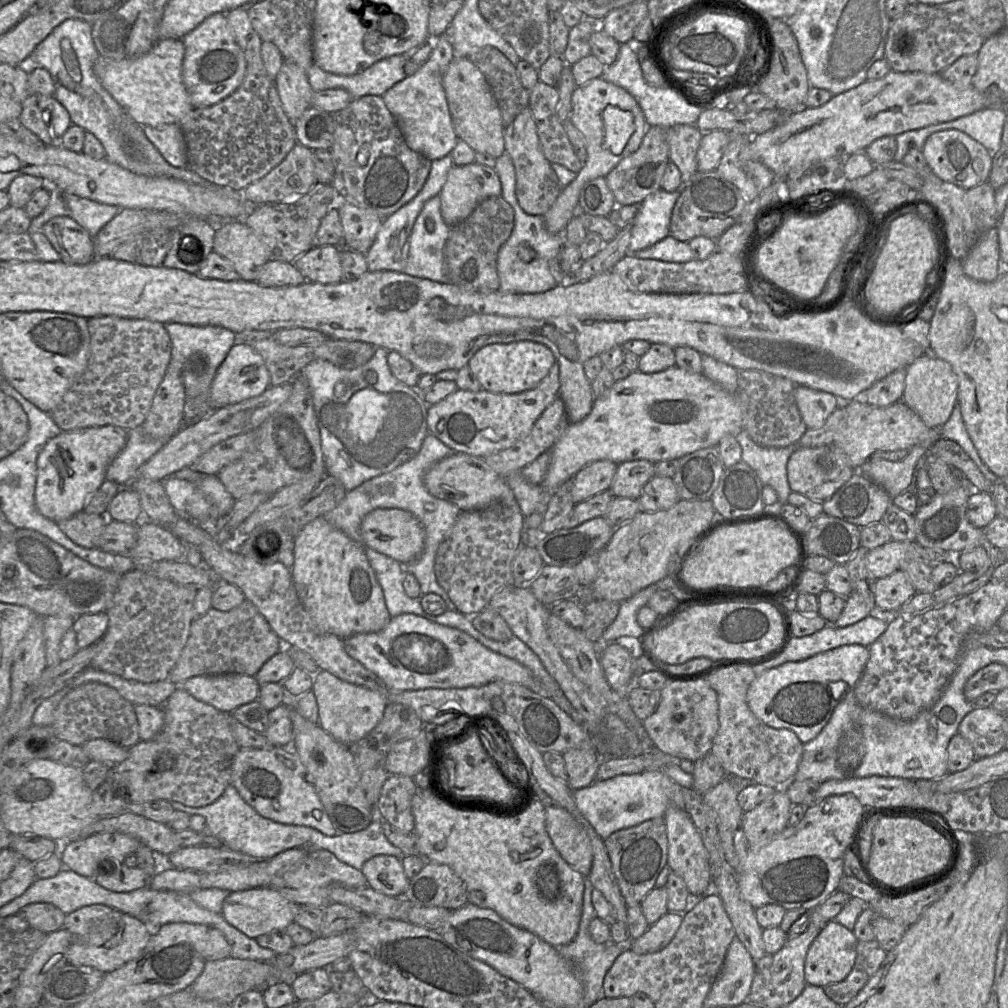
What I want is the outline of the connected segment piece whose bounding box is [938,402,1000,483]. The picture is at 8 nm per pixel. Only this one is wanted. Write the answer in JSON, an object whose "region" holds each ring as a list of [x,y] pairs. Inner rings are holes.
{"region":[[[955,403],[949,419],[939,429],[939,435],[942,438],[953,440],[957,442],[969,457],[977,465],[983,476],[989,481],[995,483],[1000,479],[986,466],[981,459],[977,449],[975,448],[965,427],[960,405]]]}

